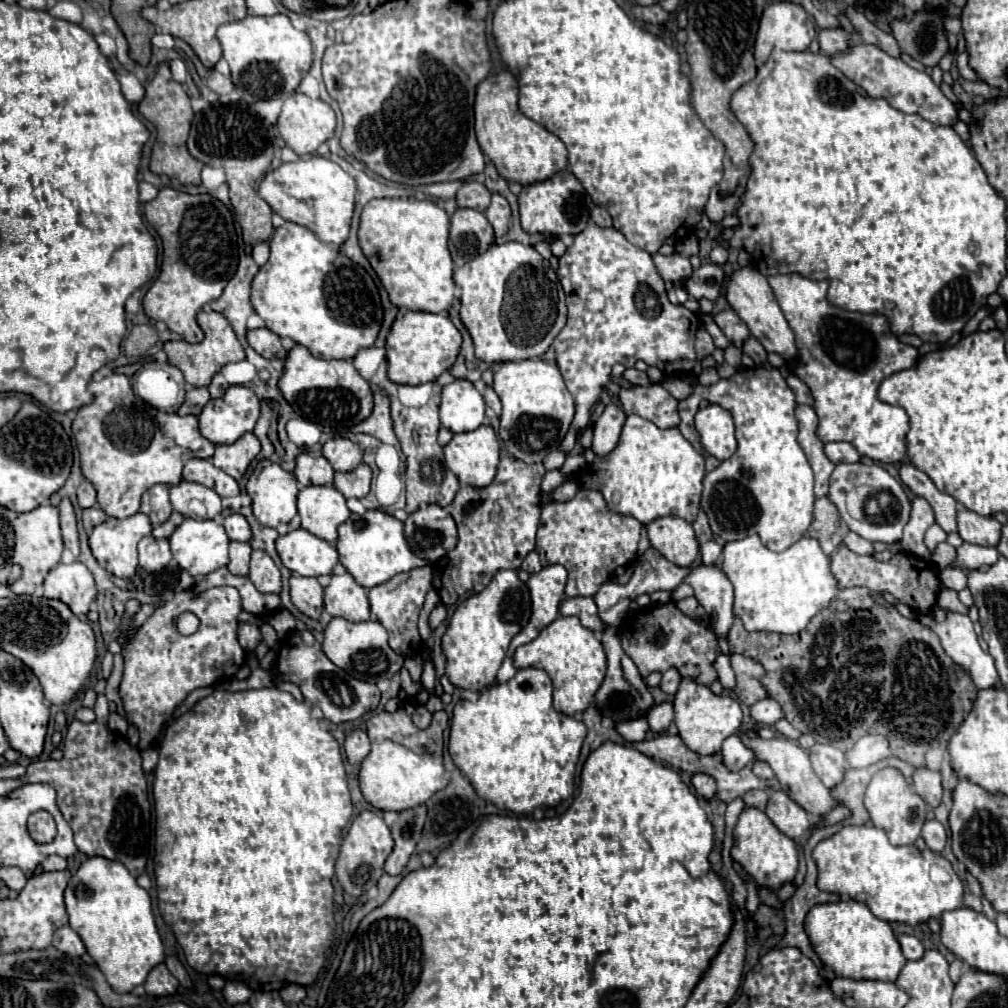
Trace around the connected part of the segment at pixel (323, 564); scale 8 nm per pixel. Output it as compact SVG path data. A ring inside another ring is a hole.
M303 528L277 538L277 552L281 562L299 576L333 574L333 566L339 562L337 550L329 542Z

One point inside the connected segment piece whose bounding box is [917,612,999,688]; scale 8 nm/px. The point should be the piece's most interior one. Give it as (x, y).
(956, 632)

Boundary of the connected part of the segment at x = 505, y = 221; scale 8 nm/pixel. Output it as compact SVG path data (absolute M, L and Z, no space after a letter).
M493 194L491 204L485 210L485 216L491 222L491 226L495 228L495 236L507 234L509 222L511 222L511 208L509 208L509 202L501 194Z

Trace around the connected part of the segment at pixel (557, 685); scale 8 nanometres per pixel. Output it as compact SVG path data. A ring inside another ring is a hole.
M559 616L545 630L541 630L541 634L535 640L515 650L513 666L517 670L519 668L543 668L553 680L555 710L573 716L573 714L585 712L589 704L593 702L593 696L605 678L607 658L595 632L585 628L577 616L569 616L569 618Z

